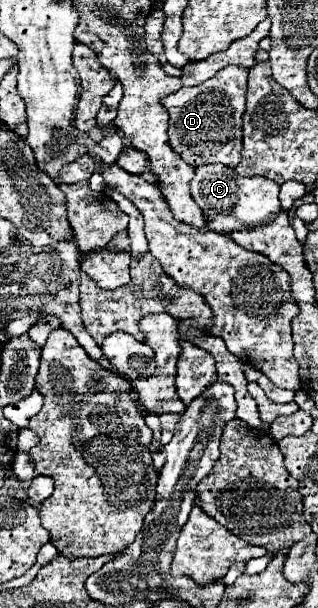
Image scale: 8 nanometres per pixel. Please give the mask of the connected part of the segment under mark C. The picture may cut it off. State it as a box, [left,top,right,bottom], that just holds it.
[191,163,281,235]

